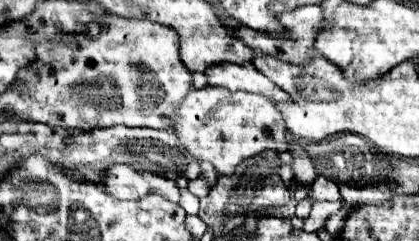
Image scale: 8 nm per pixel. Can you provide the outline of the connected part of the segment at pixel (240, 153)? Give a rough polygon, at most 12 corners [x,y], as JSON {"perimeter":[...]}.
{"perimeter":[[191,89],[173,131],[217,175],[285,151],[269,97]]}

